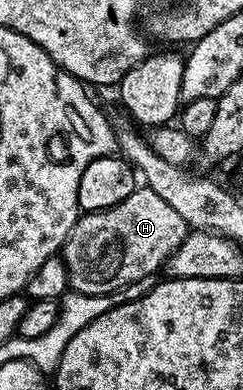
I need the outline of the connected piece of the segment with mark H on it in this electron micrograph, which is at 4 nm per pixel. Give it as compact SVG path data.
M141 185L114 208L81 213L62 247L68 285L78 294L110 296L132 282L152 278L189 232L186 220L158 192Z

